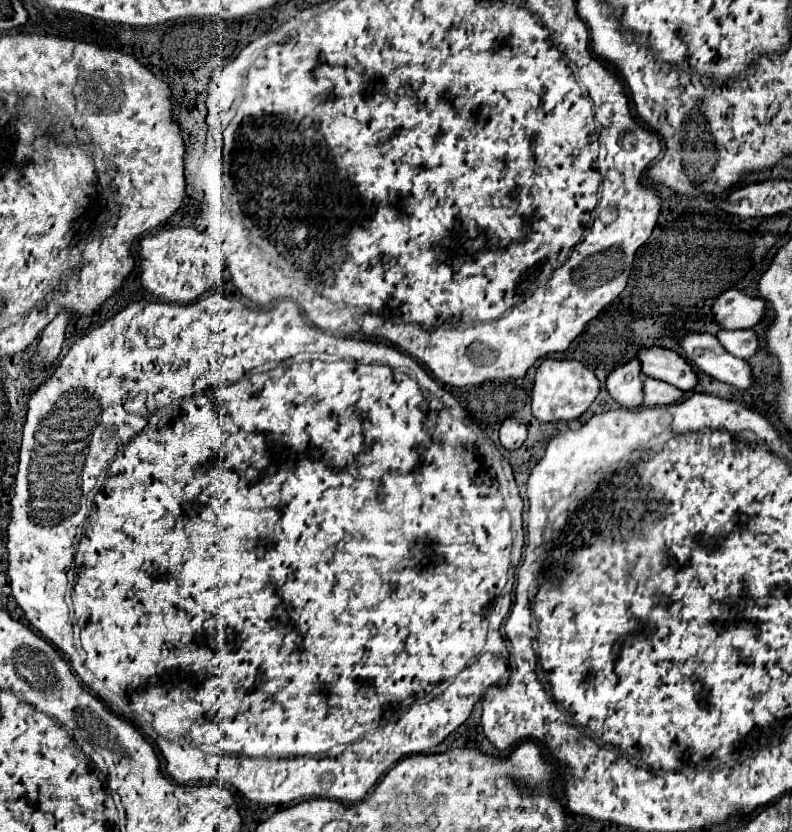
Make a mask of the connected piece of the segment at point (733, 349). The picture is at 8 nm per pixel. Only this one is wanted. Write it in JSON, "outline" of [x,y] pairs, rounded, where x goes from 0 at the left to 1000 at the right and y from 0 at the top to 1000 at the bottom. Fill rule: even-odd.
{"outline":[[[912,395],[907,400],[907,410],[914,415],[914,419],[934,431],[947,431],[957,422],[957,403],[952,395],[934,395],[934,398],[919,398]]]}

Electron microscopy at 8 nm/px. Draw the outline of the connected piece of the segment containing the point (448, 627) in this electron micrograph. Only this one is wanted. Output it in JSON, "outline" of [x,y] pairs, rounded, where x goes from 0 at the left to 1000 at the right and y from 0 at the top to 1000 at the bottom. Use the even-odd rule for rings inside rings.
{"outline":[[[280,352],[253,357],[250,362],[237,364],[237,367],[187,364],[187,362],[164,364],[149,379],[144,379],[136,386],[131,386],[129,391],[124,391],[121,395],[111,398],[109,403],[104,403],[104,407],[98,407],[88,417],[86,427],[78,431],[76,441],[68,444],[66,453],[56,463],[48,465],[48,470],[40,475],[40,480],[35,484],[35,504],[33,504],[33,511],[30,511],[28,537],[25,537],[25,559],[23,559],[20,583],[18,583],[18,597],[13,602],[13,607],[15,607],[15,624],[13,624],[13,631],[10,631],[10,677],[13,677],[10,691],[13,691],[13,706],[15,706],[15,713],[18,713],[18,720],[28,730],[28,734],[30,734],[33,744],[38,746],[38,751],[45,754],[56,763],[58,770],[63,770],[68,778],[73,778],[78,782],[78,787],[86,792],[86,797],[91,799],[93,809],[104,816],[104,821],[109,826],[114,826],[119,833],[126,833],[124,821],[119,821],[119,811],[121,811],[139,831],[144,831],[146,835],[159,840],[159,845],[164,847],[164,858],[159,864],[169,869],[169,873],[183,887],[196,891],[194,894],[198,895],[199,903],[202,900],[206,904],[203,907],[210,916],[210,927],[212,927],[212,931],[217,936],[222,936],[222,941],[237,944],[237,941],[250,941],[250,939],[275,939],[275,941],[285,941],[285,944],[298,946],[311,960],[318,960],[318,963],[326,963],[326,965],[336,965],[336,968],[371,965],[371,963],[389,960],[389,958],[455,963],[472,946],[477,934],[482,929],[487,929],[497,917],[503,917],[505,912],[510,912],[515,907],[538,905],[540,900],[556,895],[573,876],[578,876],[591,864],[591,859],[596,857],[598,845],[609,838],[609,833],[611,833],[611,828],[616,823],[631,823],[634,826],[644,816],[641,780],[639,780],[639,770],[634,766],[629,770],[629,782],[626,785],[609,785],[606,787],[606,782],[611,780],[611,773],[614,773],[616,737],[621,732],[621,730],[611,730],[614,722],[616,720],[626,720],[634,713],[631,715],[634,720],[629,720],[629,722],[634,722],[631,734],[626,734],[626,739],[621,739],[621,744],[619,744],[621,746],[619,756],[626,758],[626,761],[629,761],[629,754],[631,754],[636,739],[641,737],[641,732],[645,732],[648,708],[646,701],[640,701],[641,688],[644,686],[650,695],[649,686],[652,688],[657,678],[657,667],[659,667],[659,657],[663,654],[664,639],[658,621],[659,612],[657,612],[657,605],[659,609],[660,603],[634,602],[636,600],[639,576],[646,576],[641,563],[646,561],[641,554],[634,554],[634,549],[629,547],[629,540],[626,540],[626,535],[621,530],[606,530],[604,522],[609,520],[610,517],[605,511],[596,508],[593,505],[583,504],[591,504],[591,498],[578,484],[578,481],[557,465],[551,457],[548,458],[525,431],[515,429],[515,427],[508,427],[500,417],[494,415],[470,412],[470,410],[452,410],[452,407],[429,407],[424,403],[414,403],[412,398],[407,398],[402,393],[394,393],[381,381],[376,367],[364,362],[364,359],[356,359],[356,362],[346,364],[343,371],[331,371],[331,374],[328,371],[316,374],[308,367],[303,367],[301,362],[295,362],[295,359]],[[174,475],[182,475],[184,499],[167,499],[164,494],[159,494],[159,484],[164,484],[164,480],[172,480]]]}

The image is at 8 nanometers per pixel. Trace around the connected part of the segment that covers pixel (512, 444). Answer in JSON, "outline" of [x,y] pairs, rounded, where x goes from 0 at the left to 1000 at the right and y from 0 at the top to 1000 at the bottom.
{"outline":[[[639,504],[631,513],[631,532],[636,540],[657,540],[664,530],[664,511],[652,504]]]}

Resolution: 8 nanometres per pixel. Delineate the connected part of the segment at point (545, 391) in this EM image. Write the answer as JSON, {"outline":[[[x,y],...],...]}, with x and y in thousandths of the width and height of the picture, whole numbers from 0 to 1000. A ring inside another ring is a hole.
{"outline":[[[689,431],[677,446],[674,468],[672,468],[672,496],[679,506],[687,506],[687,508],[725,506],[747,487],[755,470],[758,470],[758,458],[735,436]]]}

